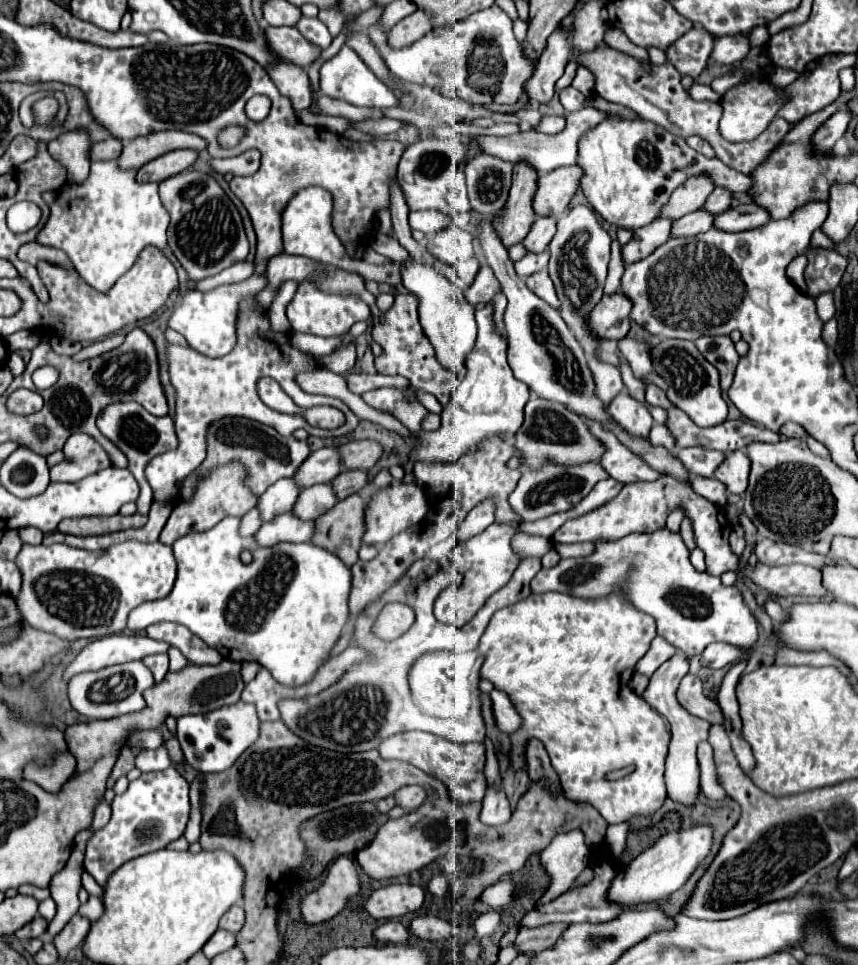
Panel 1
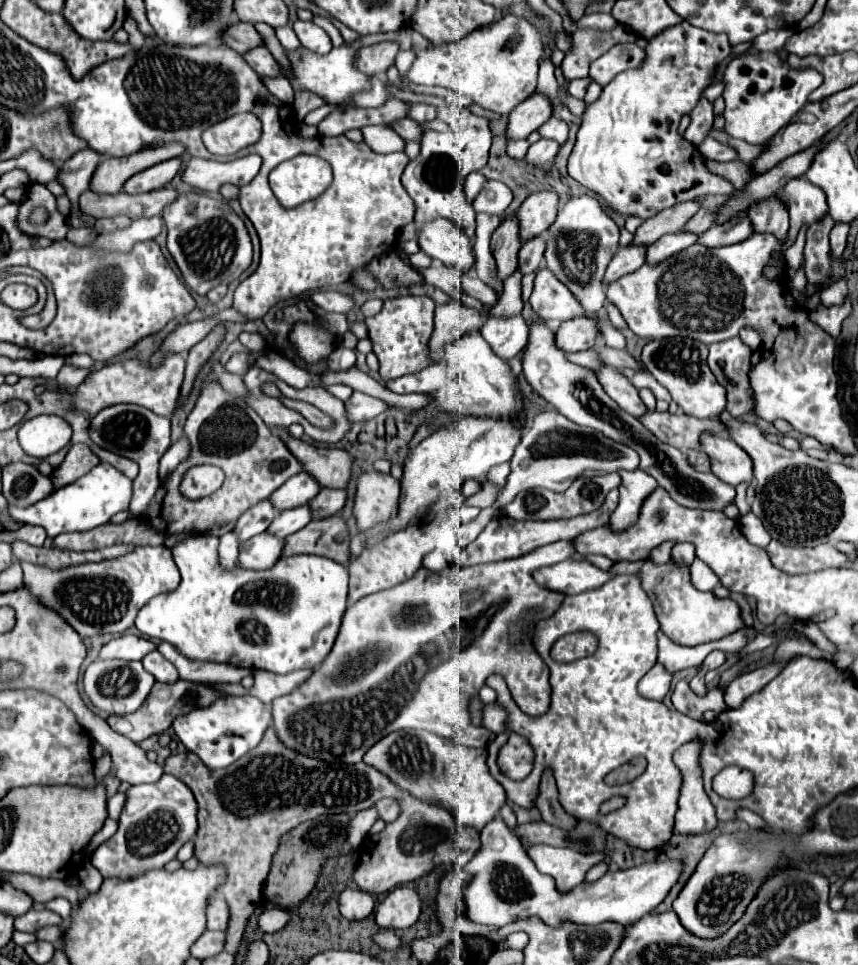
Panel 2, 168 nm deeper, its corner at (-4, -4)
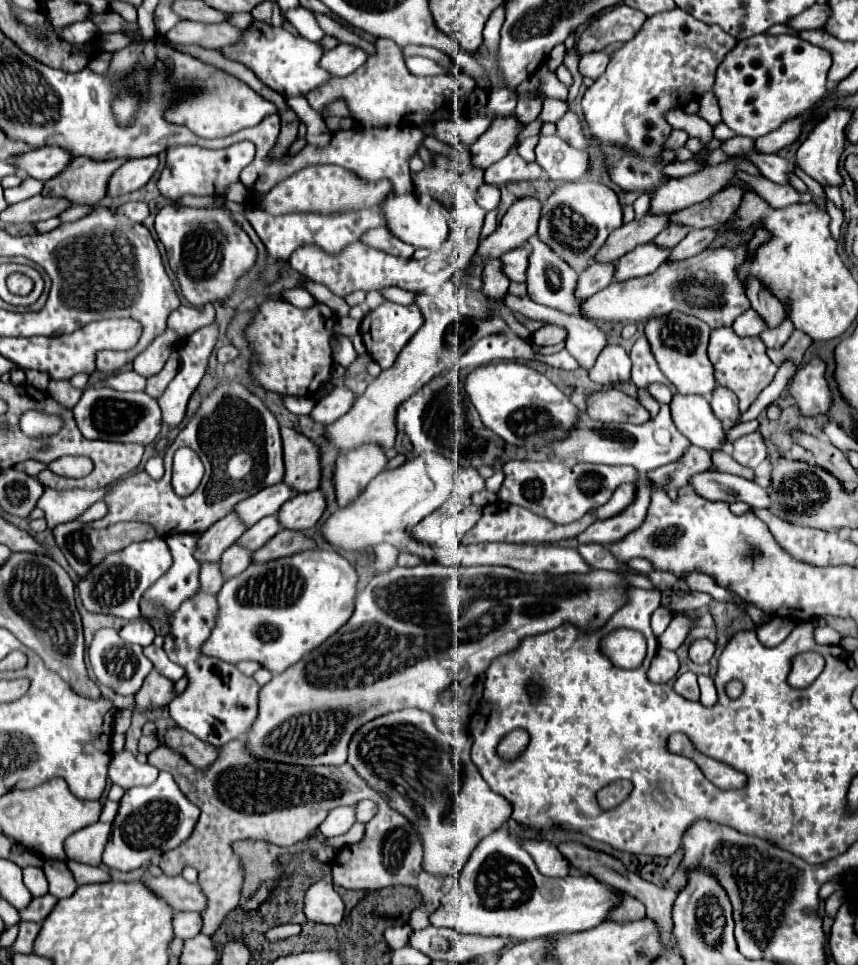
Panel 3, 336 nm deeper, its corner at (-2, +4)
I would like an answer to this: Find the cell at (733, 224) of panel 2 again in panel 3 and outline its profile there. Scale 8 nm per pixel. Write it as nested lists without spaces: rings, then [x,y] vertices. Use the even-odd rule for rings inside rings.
[[[715,228],[689,230],[689,234],[671,250],[671,256],[669,256],[667,262],[679,262],[679,260],[685,260],[685,258],[693,258],[693,254],[699,254],[715,238],[717,238],[717,230]]]

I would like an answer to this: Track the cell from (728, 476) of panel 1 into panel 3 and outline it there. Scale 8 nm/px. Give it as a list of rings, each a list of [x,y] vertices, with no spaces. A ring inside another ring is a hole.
[[[675,394],[669,408],[677,430],[687,436],[695,446],[705,448],[707,452],[729,450],[721,420],[713,414],[707,398],[693,394]]]

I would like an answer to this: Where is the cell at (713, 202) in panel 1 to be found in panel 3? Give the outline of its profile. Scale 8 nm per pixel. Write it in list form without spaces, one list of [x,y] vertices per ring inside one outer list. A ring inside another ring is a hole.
[[[669,226],[669,228],[665,228],[663,232],[659,232],[651,242],[653,242],[655,246],[673,248],[675,244],[679,244],[679,242],[685,238],[687,232],[689,232],[687,226]]]

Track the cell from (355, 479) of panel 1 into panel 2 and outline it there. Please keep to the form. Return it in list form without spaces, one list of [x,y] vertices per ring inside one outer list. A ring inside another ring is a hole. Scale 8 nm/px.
[[[323,488],[313,500],[311,500],[311,510],[315,518],[325,518],[325,516],[333,516],[337,512],[343,510],[347,502],[347,492],[345,490],[331,490],[331,488]]]

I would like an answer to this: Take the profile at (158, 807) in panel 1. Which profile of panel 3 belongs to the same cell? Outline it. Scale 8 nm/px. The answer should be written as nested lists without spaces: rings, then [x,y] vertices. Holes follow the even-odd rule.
[[[159,772],[159,778],[151,786],[131,788],[121,798],[111,826],[111,836],[103,850],[103,864],[121,872],[129,872],[165,854],[167,850],[177,848],[193,834],[199,812],[201,810],[193,806],[179,790],[173,776],[169,772]]]

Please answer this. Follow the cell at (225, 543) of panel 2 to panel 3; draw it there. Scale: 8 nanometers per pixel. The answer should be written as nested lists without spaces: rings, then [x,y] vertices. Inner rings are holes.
[[[207,562],[201,566],[199,578],[201,594],[195,594],[189,598],[189,602],[183,602],[181,608],[177,608],[171,618],[169,632],[165,634],[165,654],[169,660],[183,666],[187,676],[187,688],[175,696],[167,708],[177,726],[189,730],[213,746],[223,746],[229,740],[241,738],[251,728],[253,720],[257,718],[257,696],[261,686],[253,678],[241,674],[237,666],[201,654],[201,646],[205,638],[209,638],[213,622],[217,620],[217,590],[221,590],[225,580],[219,572],[219,562]]]

